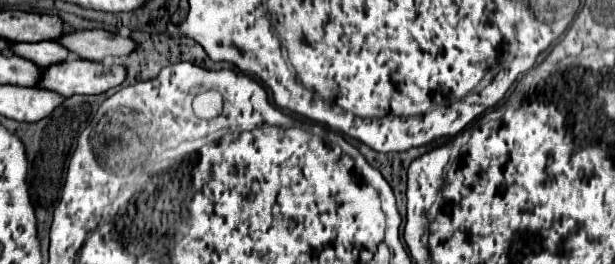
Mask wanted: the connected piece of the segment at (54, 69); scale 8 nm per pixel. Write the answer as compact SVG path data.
M66 59L46 67L38 89L54 91L62 97L70 95L98 95L112 87L122 85L126 79L126 69L122 65L104 67L102 63L84 61L84 59Z

